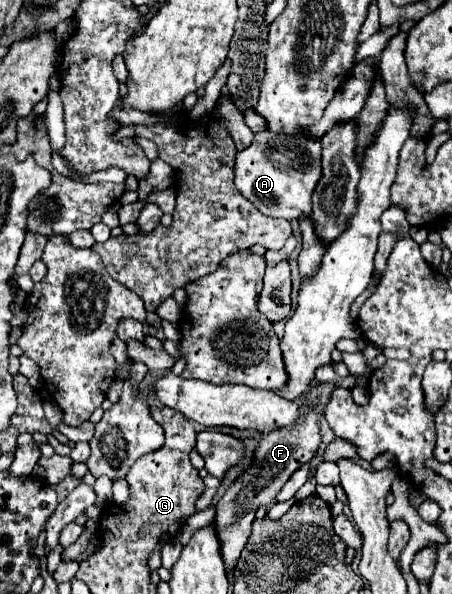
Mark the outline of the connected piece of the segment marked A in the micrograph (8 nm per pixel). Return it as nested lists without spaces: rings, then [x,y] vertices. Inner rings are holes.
[[[258,132],[254,142],[236,154],[236,188],[262,214],[284,220],[300,220],[312,212],[312,192],[322,176],[322,144],[300,136]]]

